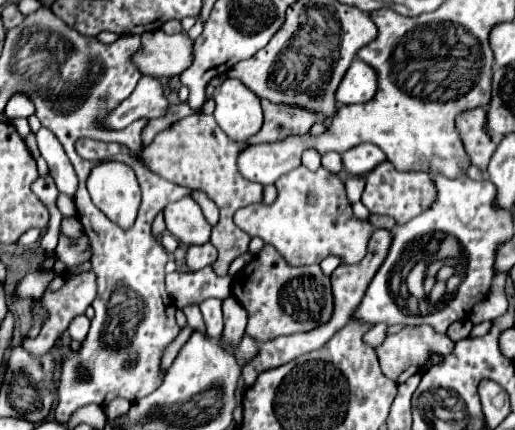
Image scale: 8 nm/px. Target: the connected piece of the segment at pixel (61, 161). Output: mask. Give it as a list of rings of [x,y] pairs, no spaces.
[[[39,128],[35,138],[37,138],[39,152],[49,166],[49,174],[53,176],[53,180],[57,184],[57,190],[67,194],[69,198],[73,198],[77,192],[77,174],[65,154],[63,146],[57,142],[55,134],[47,128]]]

